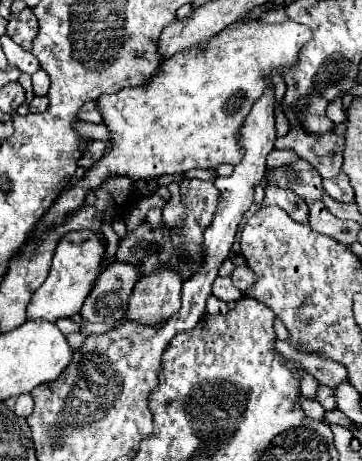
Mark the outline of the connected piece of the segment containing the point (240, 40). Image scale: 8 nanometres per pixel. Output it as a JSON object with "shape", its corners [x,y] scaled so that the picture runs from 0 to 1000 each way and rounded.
{"shape":[[[804,41],[782,50],[655,46],[583,85],[561,111],[472,124],[406,184],[273,210],[285,267],[307,284],[307,323],[213,401],[157,427],[113,479],[169,484],[196,453],[235,440],[235,414],[273,406],[296,384],[345,380],[378,393],[522,367],[594,367],[610,354],[655,358],[671,336],[666,323],[649,323],[649,297],[693,228],[749,189],[754,154],[787,158],[809,145],[826,106],[859,80],[848,54]]]}

